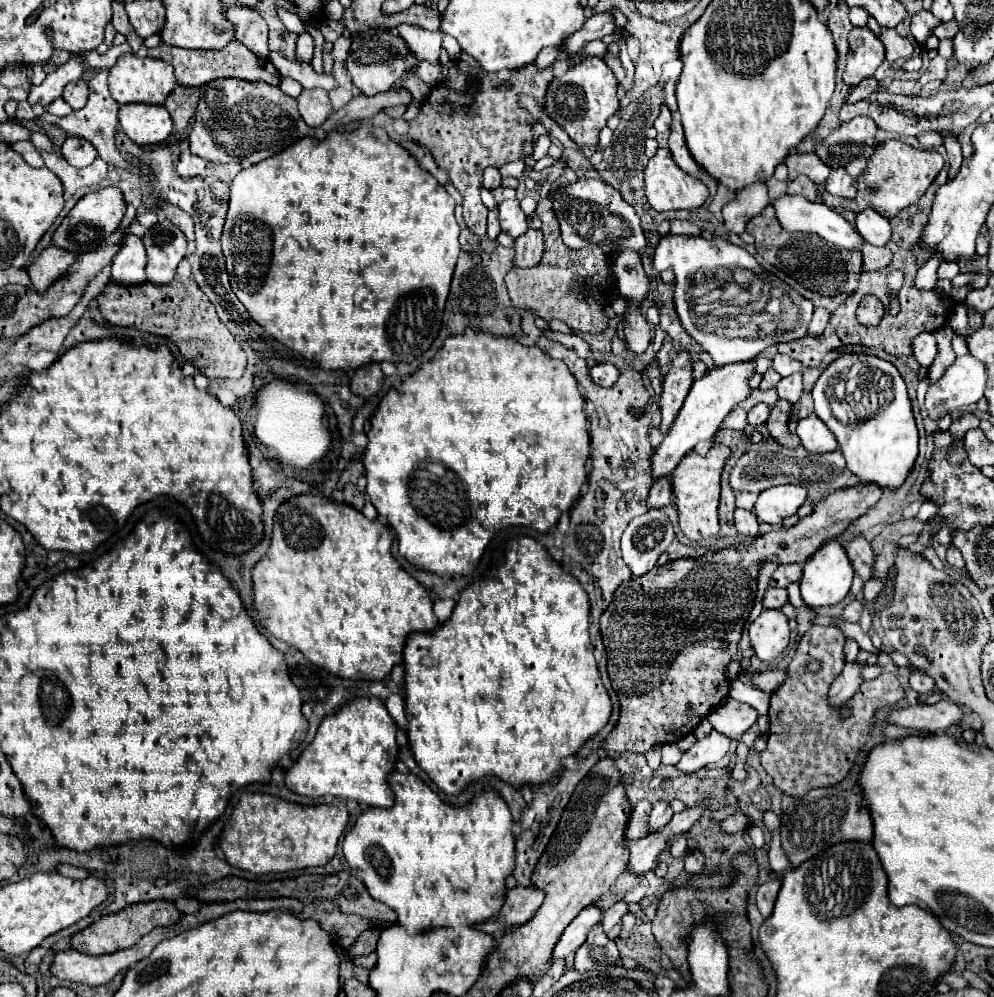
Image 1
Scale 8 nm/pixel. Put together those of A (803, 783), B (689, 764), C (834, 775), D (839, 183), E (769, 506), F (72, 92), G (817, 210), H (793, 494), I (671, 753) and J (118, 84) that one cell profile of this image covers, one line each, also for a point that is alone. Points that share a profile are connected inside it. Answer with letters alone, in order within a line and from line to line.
A C
B
D
E H
F
G
I
J

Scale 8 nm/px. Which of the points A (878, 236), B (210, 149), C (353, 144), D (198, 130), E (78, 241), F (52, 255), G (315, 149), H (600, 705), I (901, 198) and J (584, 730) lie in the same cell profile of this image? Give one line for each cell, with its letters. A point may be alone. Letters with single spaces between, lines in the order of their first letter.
A
B D
C G
E
F
H J
I

